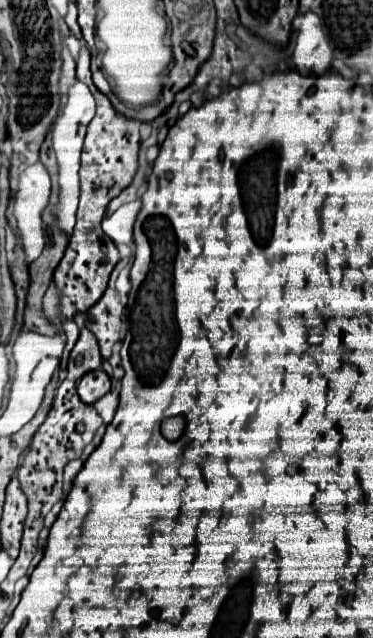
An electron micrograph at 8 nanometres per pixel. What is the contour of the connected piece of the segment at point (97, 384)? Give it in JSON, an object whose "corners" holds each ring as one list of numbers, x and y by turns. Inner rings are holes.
{"corners":[[102,369,86,373,78,383,78,395,88,405,104,397,108,391,110,391,110,377]]}

